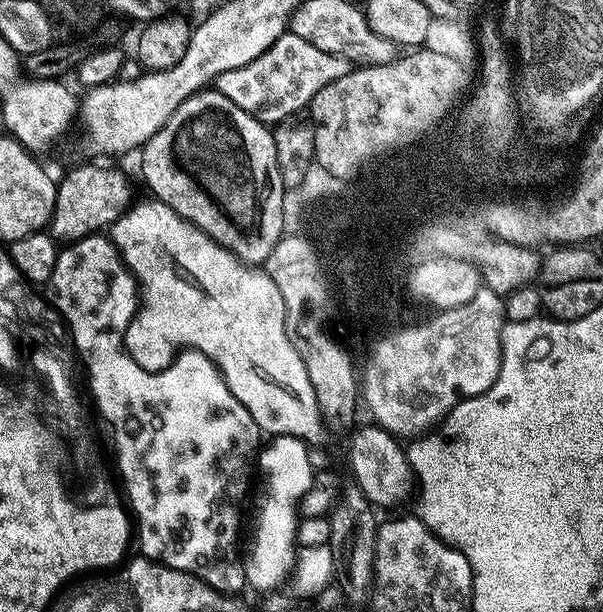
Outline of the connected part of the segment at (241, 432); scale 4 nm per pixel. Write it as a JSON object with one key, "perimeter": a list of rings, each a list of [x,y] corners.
{"perimeter":[[[104,234],[83,236],[80,240],[80,332],[70,334],[70,336],[82,336],[84,340],[79,340],[77,343],[82,344],[82,350],[88,350],[88,342],[90,342],[90,348],[94,350],[94,354],[90,358],[92,375],[86,380],[92,386],[92,396],[96,399],[97,410],[104,415],[105,422],[112,427],[112,440],[116,443],[116,464],[120,467],[120,476],[124,479],[124,488],[128,491],[128,500],[132,503],[130,512],[134,517],[135,527],[136,524],[140,527],[139,551],[150,560],[170,566],[174,570],[182,570],[192,576],[200,577],[209,586],[215,588],[217,592],[240,594],[240,591],[246,588],[246,581],[241,557],[236,557],[236,535],[240,532],[240,503],[243,502],[244,495],[248,492],[248,475],[254,472],[254,461],[257,459],[258,449],[262,444],[260,428],[254,422],[254,418],[250,418],[250,410],[246,410],[246,406],[242,406],[242,402],[238,402],[238,398],[234,398],[234,394],[230,394],[224,376],[217,370],[216,363],[210,358],[206,358],[206,354],[195,350],[184,350],[161,372],[147,372],[142,370],[142,366],[138,366],[138,362],[134,362],[134,358],[130,358],[130,354],[124,348],[124,334],[110,334],[110,336],[106,334],[104,336],[104,332],[96,334],[94,330],[90,330],[92,328],[92,318],[86,318],[86,310],[88,310],[86,306],[92,306],[92,302],[96,302],[96,276],[102,276],[102,278],[104,276],[108,276],[108,278],[114,276],[114,278],[110,278],[112,280],[112,290],[108,290],[108,292],[130,290],[130,286],[138,286],[131,272],[125,268],[119,252],[116,251],[115,244]]]}

